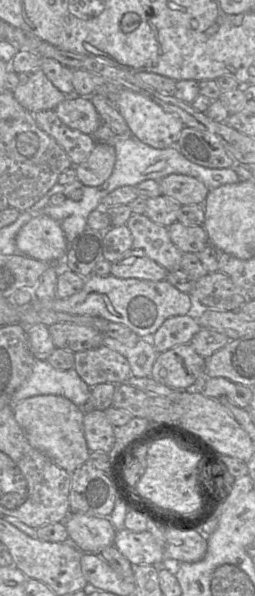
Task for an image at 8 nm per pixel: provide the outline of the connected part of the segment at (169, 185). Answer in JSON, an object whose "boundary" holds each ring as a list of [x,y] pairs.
{"boundary":[[[170,174],[159,180],[161,194],[178,201],[182,206],[202,204],[209,189],[198,179],[183,174]]]}

